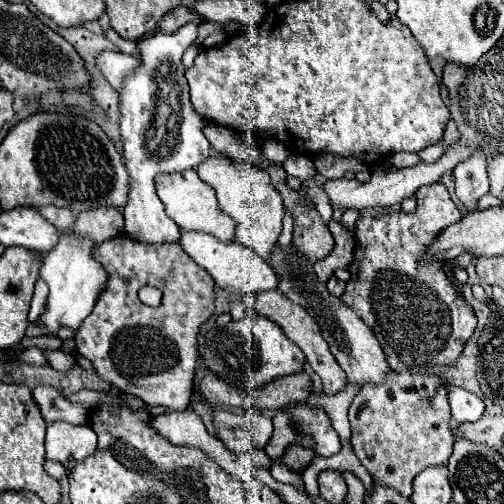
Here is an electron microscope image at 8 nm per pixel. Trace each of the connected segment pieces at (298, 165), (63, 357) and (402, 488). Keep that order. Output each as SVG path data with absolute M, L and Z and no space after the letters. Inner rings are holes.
M290 154L290 156L284 160L282 168L286 170L286 174L296 176L296 178L300 178L302 182L306 182L306 180L312 178L312 176L316 176L316 168L314 168L312 158L300 156L300 154Z
M60 349L57 350L43 350L44 355L47 357L48 362L50 365L62 372L66 372L70 370L71 367L77 365L75 357L71 354L66 354L62 352Z
M412 370L390 372L388 384L360 388L354 402L350 404L350 426L352 426L352 448L360 464L370 472L374 484L392 488L400 496L410 498L412 480L426 468L444 466L452 454L454 434L450 430L450 406L448 388L432 374L418 374Z

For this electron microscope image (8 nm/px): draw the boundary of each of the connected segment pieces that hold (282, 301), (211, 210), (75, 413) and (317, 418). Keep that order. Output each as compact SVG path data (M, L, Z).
M270 290L270 292L258 292L256 294L256 302L254 302L254 312L276 322L284 334L306 354L308 364L312 366L312 370L322 378L324 382L324 394L338 394L344 386L344 372L342 368L336 364L336 358L330 354L326 340L322 338L321 330L318 324L312 320L312 316L308 316L308 312L304 312L304 308L296 306L290 298L286 298L280 290Z
M188 168L184 172L172 172L172 174L158 174L154 178L156 192L162 204L166 206L166 214L182 228L182 230L202 230L208 232L224 242L232 240L234 224L226 216L220 216L220 210L216 208L216 196L212 194L212 188L204 184L194 168Z
M38 386L32 392L32 398L36 400L46 424L52 424L58 420L68 422L68 424L86 424L88 422L88 414L86 414L88 408L68 402L58 390L54 390L50 386Z
M298 403L286 406L283 411L291 413L294 428L312 436L318 456L334 456L340 452L338 434L330 426L330 418L324 410Z

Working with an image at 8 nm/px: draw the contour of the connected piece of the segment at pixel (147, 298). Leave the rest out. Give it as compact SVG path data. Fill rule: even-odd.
M146 286L146 288L140 290L140 300L142 300L144 304L156 304L156 306L158 306L158 304L160 304L160 290Z

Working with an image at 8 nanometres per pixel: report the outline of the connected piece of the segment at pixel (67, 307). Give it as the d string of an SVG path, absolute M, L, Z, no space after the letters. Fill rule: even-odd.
M62 232L60 242L45 256L40 269L40 277L46 280L50 294L40 318L32 324L34 336L48 336L54 338L62 326L70 330L78 330L84 318L92 312L98 294L104 290L106 272L94 262L92 258L94 244L90 240L78 240Z

